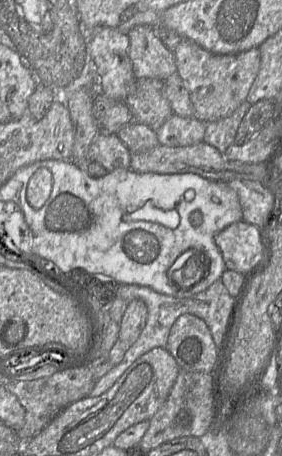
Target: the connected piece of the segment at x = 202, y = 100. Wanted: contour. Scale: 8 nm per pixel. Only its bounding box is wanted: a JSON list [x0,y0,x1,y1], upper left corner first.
[173,39,261,124]

